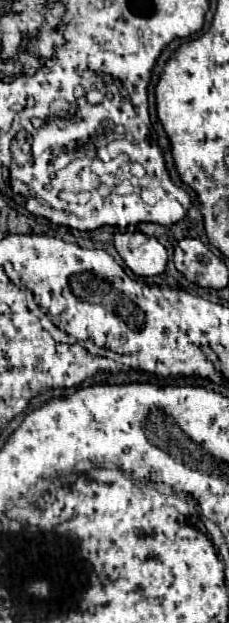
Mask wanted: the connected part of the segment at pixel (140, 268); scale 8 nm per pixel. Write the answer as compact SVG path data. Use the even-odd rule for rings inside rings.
M116 233L114 235L114 247L118 251L118 255L124 259L124 263L132 269L134 275L142 275L142 277L152 277L152 275L160 275L166 269L166 261L168 261L168 253L166 247L154 239L148 237L140 247L130 249L128 241L130 241L130 233Z

